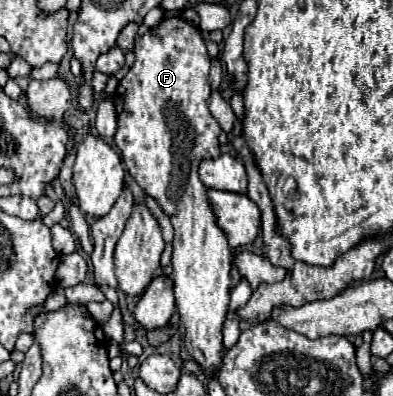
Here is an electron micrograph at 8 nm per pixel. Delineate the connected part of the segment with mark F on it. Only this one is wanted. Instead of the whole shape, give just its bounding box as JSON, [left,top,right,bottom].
[114,17,232,373]

